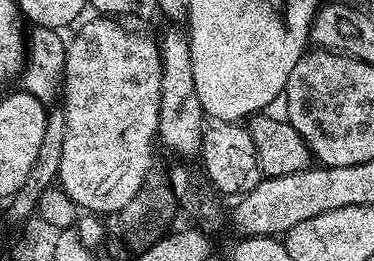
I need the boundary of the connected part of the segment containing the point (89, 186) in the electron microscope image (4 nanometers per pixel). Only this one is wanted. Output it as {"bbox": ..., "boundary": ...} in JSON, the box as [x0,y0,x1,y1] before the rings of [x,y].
{"bbox":[57,18,161,214],"boundary":[[[93,18],[86,19],[76,29],[77,33],[68,41],[65,60],[65,72],[63,75],[63,107],[65,110],[65,133],[63,134],[63,158],[59,162],[59,174],[57,180],[59,187],[71,198],[71,202],[77,205],[78,209],[89,214],[106,214],[113,212],[119,214],[129,202],[137,196],[142,195],[145,187],[145,179],[149,176],[149,167],[153,164],[153,140],[158,139],[157,127],[159,126],[159,82],[161,81],[161,45],[156,39],[153,40],[145,32],[132,32],[124,28],[122,21],[117,18]]]}

